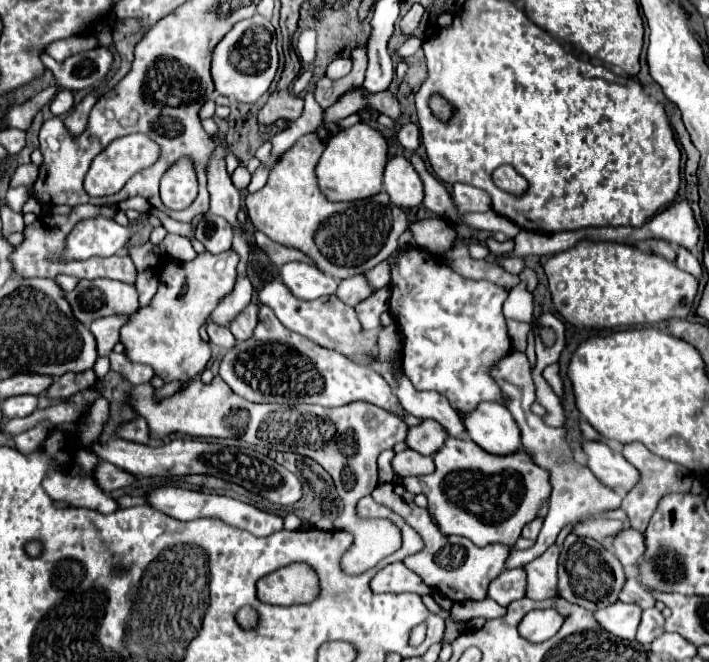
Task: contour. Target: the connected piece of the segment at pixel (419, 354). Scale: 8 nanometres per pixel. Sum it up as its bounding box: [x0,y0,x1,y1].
[390,248,512,414]

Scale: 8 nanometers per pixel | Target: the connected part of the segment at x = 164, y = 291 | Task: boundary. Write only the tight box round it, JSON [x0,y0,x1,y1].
[120,250,238,382]

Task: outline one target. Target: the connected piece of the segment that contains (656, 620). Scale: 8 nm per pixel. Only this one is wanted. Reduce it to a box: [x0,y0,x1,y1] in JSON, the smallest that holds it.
[636,608,664,644]

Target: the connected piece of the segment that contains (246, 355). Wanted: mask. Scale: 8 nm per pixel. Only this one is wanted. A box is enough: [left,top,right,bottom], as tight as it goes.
[218,306,422,426]

